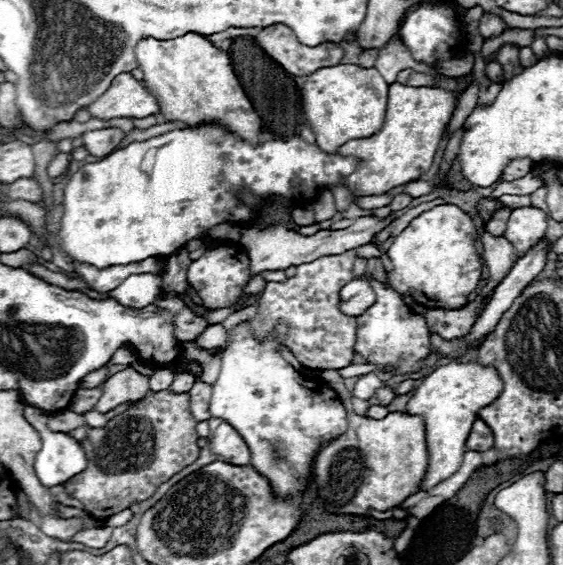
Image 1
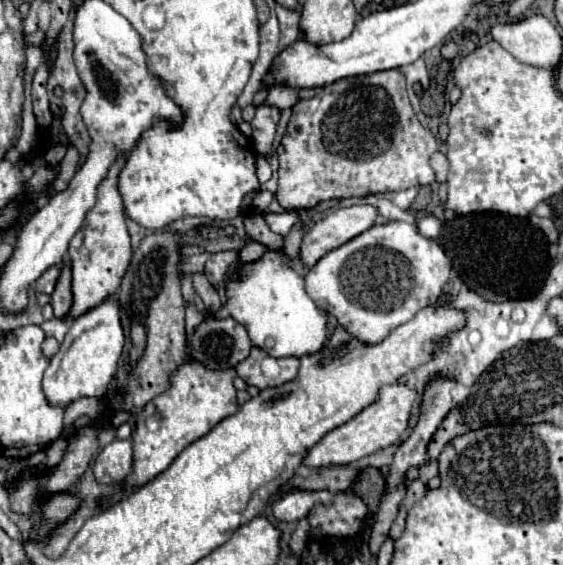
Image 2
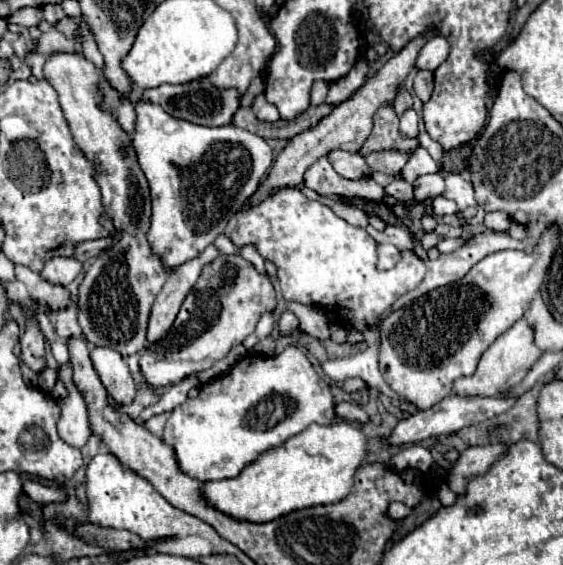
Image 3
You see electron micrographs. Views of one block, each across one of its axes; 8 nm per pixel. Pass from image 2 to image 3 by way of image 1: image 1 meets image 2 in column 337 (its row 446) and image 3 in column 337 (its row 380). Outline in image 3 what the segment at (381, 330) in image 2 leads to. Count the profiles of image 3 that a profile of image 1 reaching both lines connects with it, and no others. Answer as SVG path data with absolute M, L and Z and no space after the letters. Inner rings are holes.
M282 188L276 194L270 194L270 198L266 198L262 204L234 214L234 218L226 226L226 236L238 248L244 246L246 242L254 242L262 258L276 264L282 296L286 300L300 302L306 306L320 306L326 310L338 306L338 310L346 310L346 320L340 320L340 324L346 324L362 334L378 324L380 316L394 304L396 298L414 290L426 276L426 264L414 254L414 250L402 250L400 252L402 258L394 268L378 270L376 268L378 242L364 228L352 226L346 220L338 218L322 202L308 200L298 188Z

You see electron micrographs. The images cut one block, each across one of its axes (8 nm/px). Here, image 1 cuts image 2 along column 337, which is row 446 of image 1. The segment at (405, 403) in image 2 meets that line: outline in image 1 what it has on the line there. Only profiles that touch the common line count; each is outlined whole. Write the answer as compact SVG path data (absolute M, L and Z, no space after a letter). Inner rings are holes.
M450 362L446 366L436 368L430 376L422 378L416 394L408 402L408 414L424 416L426 424L426 442L430 464L426 478L422 482L424 488L432 488L438 482L450 478L462 464L462 456L466 452L466 440L472 430L472 424L478 416L480 408L492 404L504 390L504 382L498 376L496 368L482 366L478 362Z

